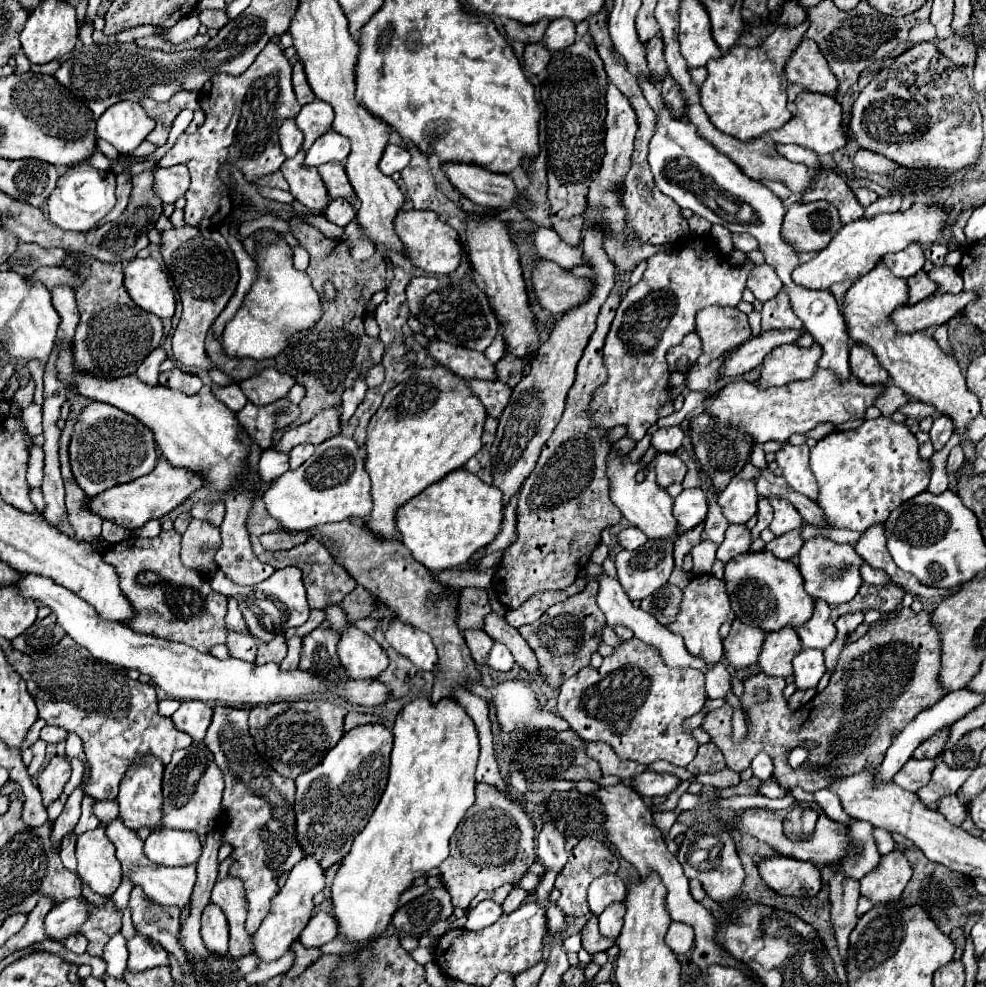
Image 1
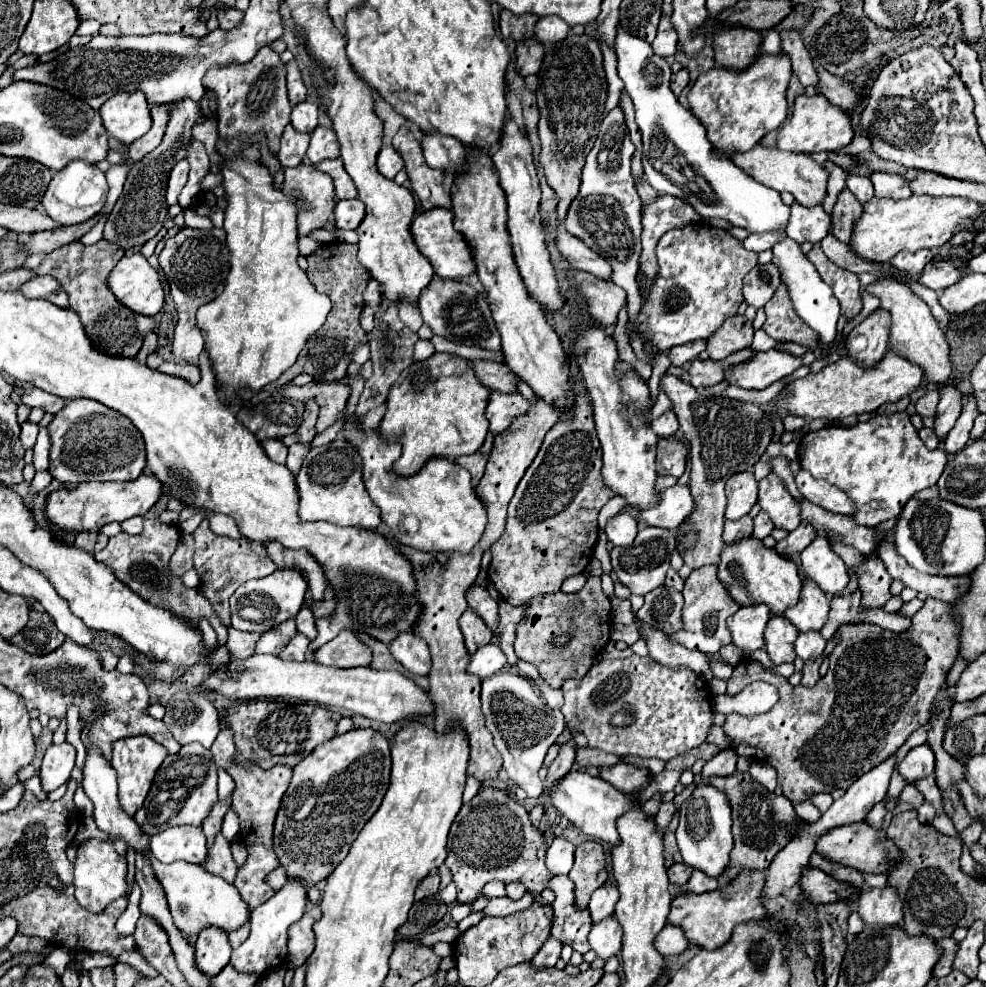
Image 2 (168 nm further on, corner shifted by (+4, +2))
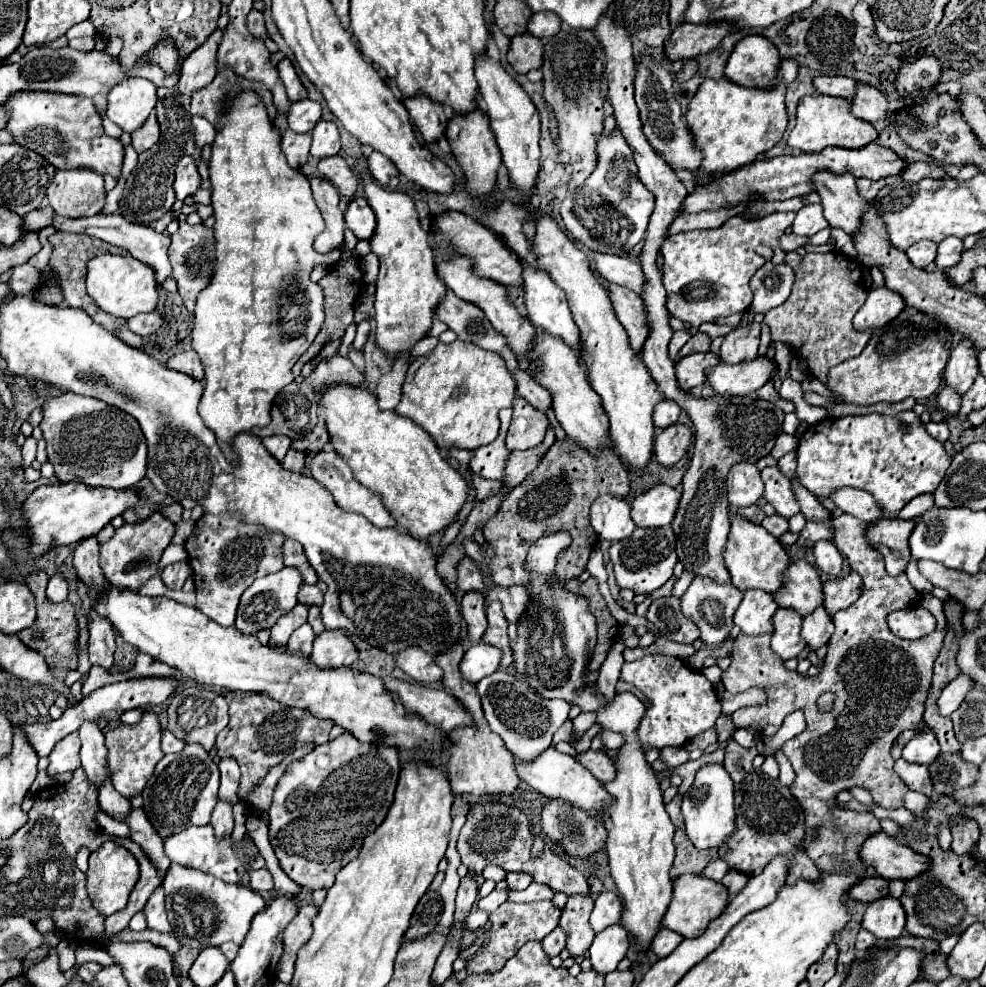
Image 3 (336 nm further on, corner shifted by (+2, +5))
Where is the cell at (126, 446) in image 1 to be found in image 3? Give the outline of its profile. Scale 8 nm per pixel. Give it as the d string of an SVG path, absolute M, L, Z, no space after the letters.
M64 392L56 398L50 398L42 404L42 436L46 440L46 452L48 462L54 466L56 478L60 482L82 482L92 488L114 488L114 490L126 490L134 488L144 476L146 476L146 438L138 426L138 422L122 412L120 408L114 408L98 398L86 398L78 396L74 392Z

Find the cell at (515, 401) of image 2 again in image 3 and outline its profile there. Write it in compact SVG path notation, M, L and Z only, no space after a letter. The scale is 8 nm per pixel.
M524 398L514 400L514 416L506 436L506 448L514 450L528 450L538 446L548 430L548 418L544 412L532 408Z

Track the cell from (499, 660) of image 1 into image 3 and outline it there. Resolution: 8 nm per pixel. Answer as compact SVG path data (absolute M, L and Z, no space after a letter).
M472 644L462 660L460 660L460 674L464 680L476 684L480 682L484 676L490 676L498 670L502 652L498 648L492 648L490 644Z

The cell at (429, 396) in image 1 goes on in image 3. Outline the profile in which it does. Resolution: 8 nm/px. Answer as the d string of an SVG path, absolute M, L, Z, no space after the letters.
M454 340L450 344L438 342L432 352L412 360L402 388L402 400L396 412L410 420L420 420L420 426L432 436L432 440L442 442L442 448L456 446L456 448L472 450L496 440L500 428L498 412L500 408L512 406L514 398L516 398L516 380L512 372L506 368L504 358L500 354L486 352L462 340Z

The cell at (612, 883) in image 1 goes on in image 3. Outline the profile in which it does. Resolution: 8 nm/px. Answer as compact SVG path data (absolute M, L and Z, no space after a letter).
M600 892L594 900L594 910L590 916L590 924L594 932L602 932L612 924L620 924L622 918L622 900L614 892Z

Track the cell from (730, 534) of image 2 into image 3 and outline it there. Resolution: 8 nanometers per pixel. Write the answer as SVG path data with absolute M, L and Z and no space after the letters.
M752 504L752 506L748 506L748 508L740 508L738 510L738 514L742 514L742 516L746 516L748 520L752 520L754 524L760 524L762 520L764 520L764 510L758 506L758 504Z

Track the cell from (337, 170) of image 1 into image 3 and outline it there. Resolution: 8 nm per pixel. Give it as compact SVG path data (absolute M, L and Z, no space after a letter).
M328 156L328 158L322 158L320 164L318 164L318 172L322 178L328 178L342 196L346 198L352 198L356 188L358 188L358 178L356 174L348 168L346 160L342 156Z

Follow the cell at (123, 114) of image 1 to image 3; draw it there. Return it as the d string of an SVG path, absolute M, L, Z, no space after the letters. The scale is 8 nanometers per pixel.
M126 78L108 94L108 118L126 132L144 124L156 106L156 86L146 78Z

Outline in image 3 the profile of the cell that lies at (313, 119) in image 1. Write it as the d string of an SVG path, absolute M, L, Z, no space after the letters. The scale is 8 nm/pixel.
M312 100L292 102L288 110L288 128L294 132L310 132L320 120L320 104Z

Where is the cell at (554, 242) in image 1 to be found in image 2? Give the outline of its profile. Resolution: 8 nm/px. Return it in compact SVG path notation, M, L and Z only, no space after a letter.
M566 229L556 231L556 247L560 255L580 271L588 271L598 279L610 279L610 265L592 249L588 249L578 237L570 235Z

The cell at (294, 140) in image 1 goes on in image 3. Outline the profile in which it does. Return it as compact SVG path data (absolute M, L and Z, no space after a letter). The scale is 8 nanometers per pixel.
M286 130L282 138L282 152L286 154L292 168L302 168L310 154L310 134L296 134Z

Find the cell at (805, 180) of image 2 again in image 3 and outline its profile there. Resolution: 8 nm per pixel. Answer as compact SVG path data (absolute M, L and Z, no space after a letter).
M816 172L816 192L822 196L824 216L832 228L840 228L848 234L860 230L862 214L870 208L870 200L860 198L854 176L832 176L832 172Z

